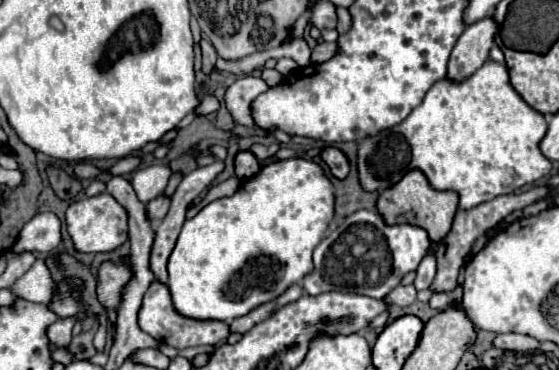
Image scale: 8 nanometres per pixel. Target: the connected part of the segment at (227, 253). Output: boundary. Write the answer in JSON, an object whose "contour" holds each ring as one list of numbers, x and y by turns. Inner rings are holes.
{"contour":[[291,158,291,160,277,160,269,166,263,166,261,172,255,176,255,178,249,178,247,182,241,182,239,190,229,196,229,198,219,198,211,204,207,204,195,218,187,220,183,224,183,230,179,234,179,240,177,240,177,246,169,258,169,264,167,264,167,270,169,270,169,290,171,290,171,296,173,296,173,304,175,304,175,310,179,310,179,314,183,316,189,316,189,318,199,318,199,320,223,320,223,322,229,322,233,318,239,318,247,312,251,312,255,306,263,304,263,302,269,302,269,300,275,300,279,294,283,294,291,284,297,284,305,274,309,274,313,270,311,266,311,254,313,254,313,248,321,242,323,234,327,232,327,224,331,222,333,218,333,184,325,178,323,170,319,164,311,162,311,160,297,160,297,158],[263,262,263,272,259,276,253,274,253,266]]}

